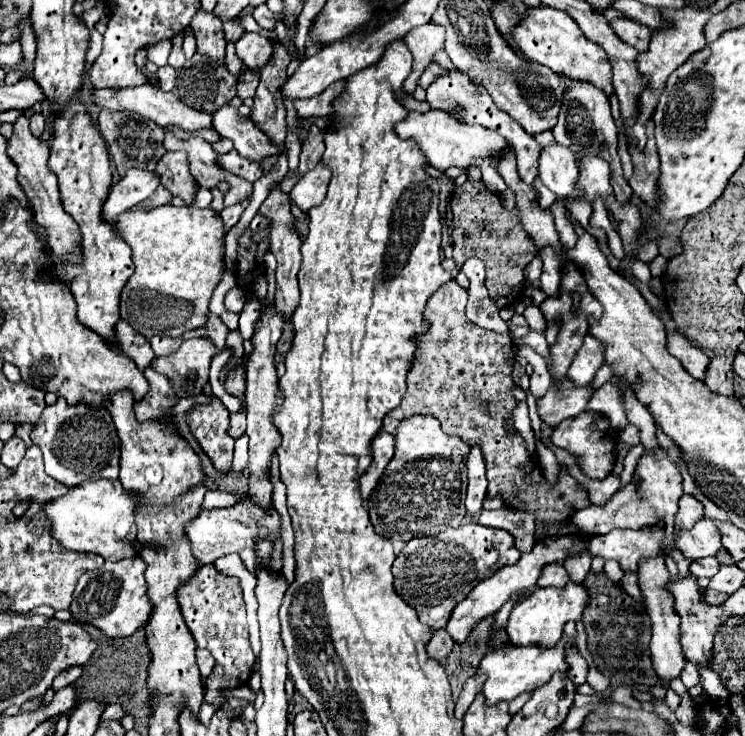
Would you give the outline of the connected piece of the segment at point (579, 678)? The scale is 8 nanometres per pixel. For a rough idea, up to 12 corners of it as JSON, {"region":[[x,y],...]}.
{"region":[[576,645],[565,647],[569,679],[586,682],[589,667]]}

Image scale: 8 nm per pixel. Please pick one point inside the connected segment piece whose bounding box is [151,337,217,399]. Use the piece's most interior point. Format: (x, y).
(188, 368)

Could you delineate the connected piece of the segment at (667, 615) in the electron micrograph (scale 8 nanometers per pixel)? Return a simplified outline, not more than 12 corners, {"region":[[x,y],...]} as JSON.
{"region":[[665,557],[641,559],[639,589],[653,623],[661,681],[685,667]]}

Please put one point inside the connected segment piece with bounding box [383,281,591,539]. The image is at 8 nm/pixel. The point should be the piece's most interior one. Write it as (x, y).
(462, 375)

